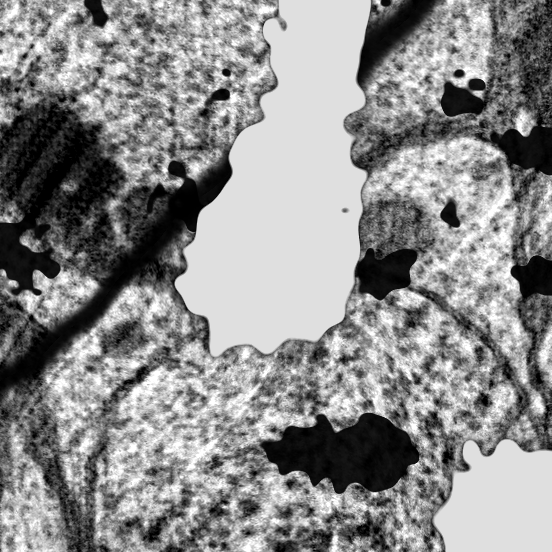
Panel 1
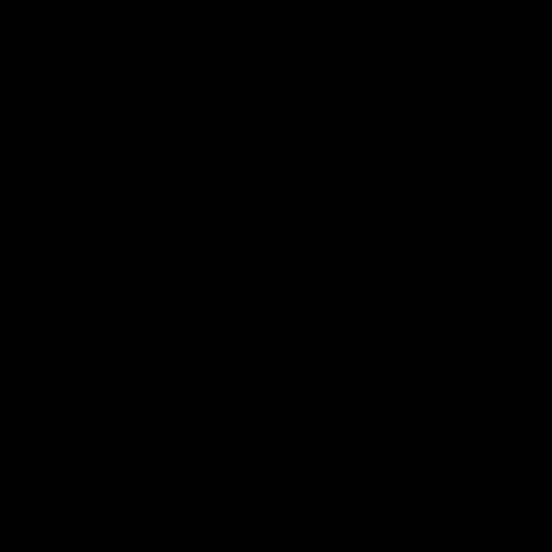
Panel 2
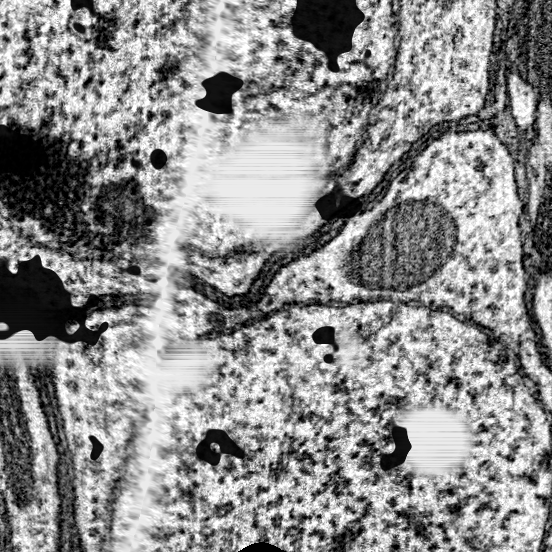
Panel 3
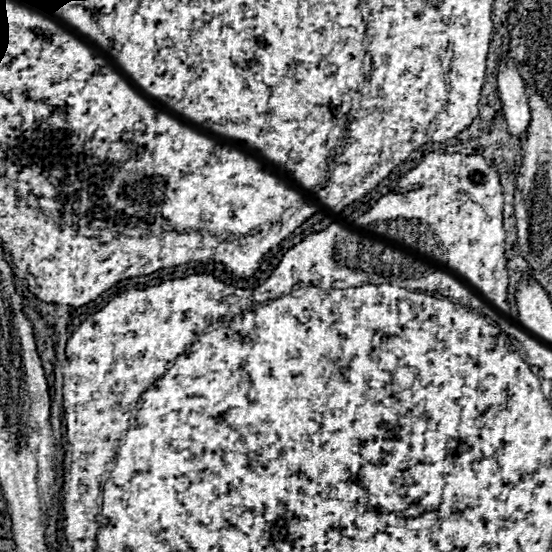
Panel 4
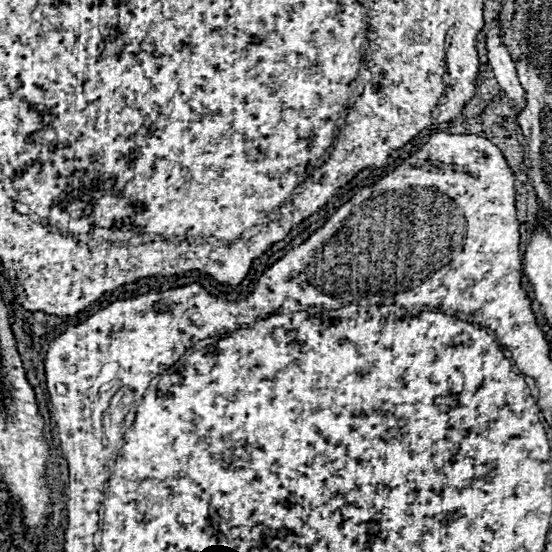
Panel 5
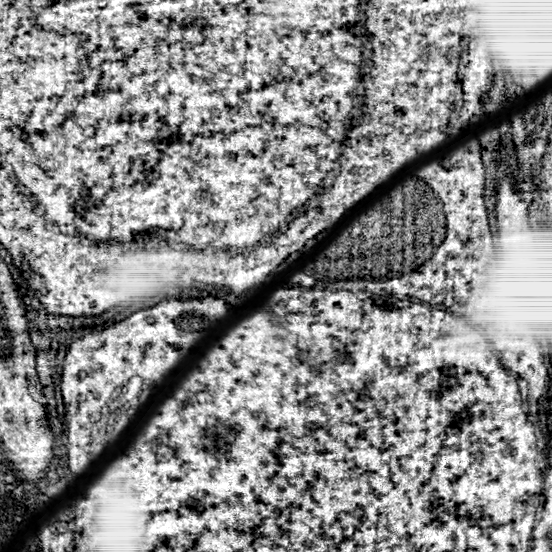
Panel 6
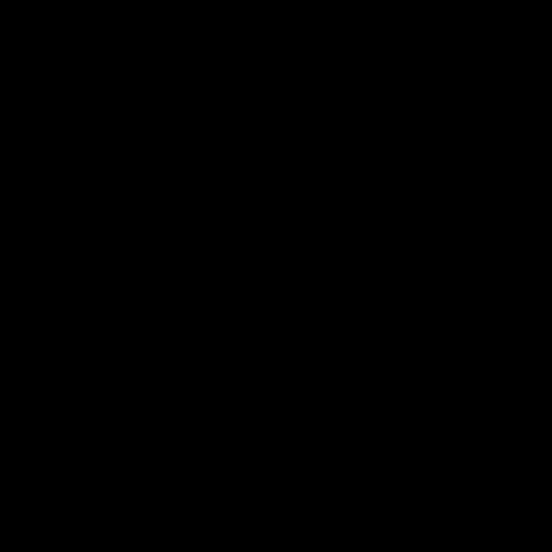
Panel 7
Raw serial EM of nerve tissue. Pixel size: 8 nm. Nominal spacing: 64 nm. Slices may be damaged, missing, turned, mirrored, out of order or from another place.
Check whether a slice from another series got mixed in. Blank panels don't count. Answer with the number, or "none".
none

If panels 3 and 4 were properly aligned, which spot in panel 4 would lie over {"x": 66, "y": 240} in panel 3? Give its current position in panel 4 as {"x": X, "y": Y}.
{"x": 85, "y": 225}

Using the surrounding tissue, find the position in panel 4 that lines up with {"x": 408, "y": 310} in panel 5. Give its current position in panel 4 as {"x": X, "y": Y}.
{"x": 415, "y": 296}

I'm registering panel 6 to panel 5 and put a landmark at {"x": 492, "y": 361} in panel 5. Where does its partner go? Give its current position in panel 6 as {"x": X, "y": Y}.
{"x": 481, "y": 354}

